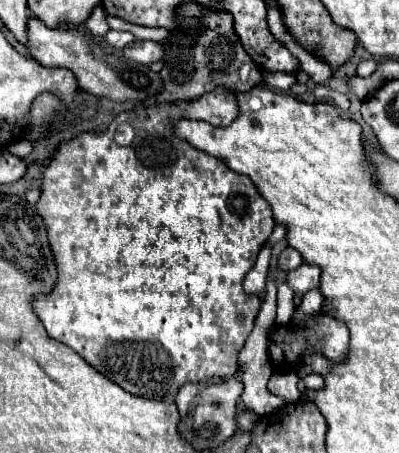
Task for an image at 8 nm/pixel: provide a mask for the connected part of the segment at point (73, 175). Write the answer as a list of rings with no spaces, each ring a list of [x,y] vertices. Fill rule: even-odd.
[[[222,87],[198,97],[196,101],[186,101],[182,105],[170,105],[170,103],[156,103],[156,105],[150,105],[150,107],[136,105],[132,111],[122,113],[122,123],[124,121],[130,123],[136,131],[136,139],[132,141],[134,143],[132,147],[118,147],[114,143],[114,129],[104,131],[104,133],[88,131],[88,133],[80,133],[80,135],[60,143],[56,147],[54,155],[50,157],[50,161],[44,165],[42,193],[40,193],[40,199],[36,203],[36,213],[42,217],[44,225],[46,225],[46,233],[48,233],[50,249],[54,253],[54,263],[56,263],[58,277],[56,277],[56,285],[52,287],[50,293],[38,293],[32,299],[32,309],[38,315],[38,319],[42,321],[44,329],[54,339],[58,339],[64,345],[68,345],[70,349],[74,349],[98,373],[112,379],[116,385],[120,385],[124,391],[128,391],[132,395],[150,397],[150,399],[152,397],[154,399],[164,399],[172,393],[178,393],[184,383],[202,383],[202,381],[208,381],[212,377],[232,377],[238,369],[238,361],[236,361],[238,351],[244,347],[244,341],[254,327],[254,319],[256,319],[258,309],[260,309],[260,299],[258,297],[246,297],[246,293],[242,289],[242,279],[246,277],[246,273],[256,263],[258,251],[262,249],[266,239],[272,235],[272,229],[274,229],[272,209],[262,199],[262,195],[258,195],[258,189],[254,187],[250,177],[234,173],[232,169],[226,167],[224,161],[192,149],[186,141],[174,137],[172,129],[170,129],[170,125],[180,117],[202,119],[202,121],[208,121],[216,127],[222,127],[222,125],[232,123],[236,119],[236,115],[238,115],[236,103],[234,103],[232,97],[228,97],[224,93]],[[236,197],[244,199],[244,209],[242,211],[236,211],[232,207],[232,201]]]

